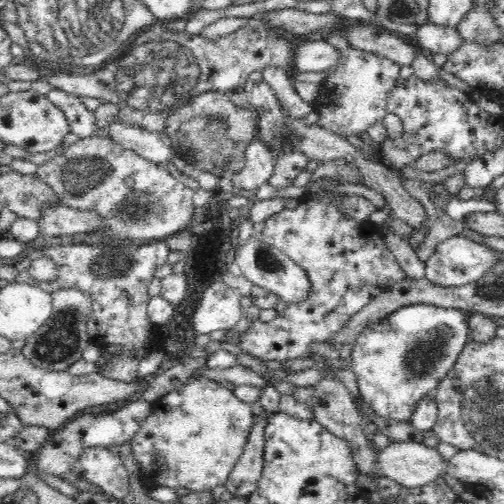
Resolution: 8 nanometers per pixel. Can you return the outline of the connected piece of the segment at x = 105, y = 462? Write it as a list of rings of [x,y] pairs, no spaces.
[[[95,446],[83,450],[71,470],[77,474],[78,478],[85,478],[89,483],[100,486],[105,493],[117,499],[123,499],[129,493],[128,472],[120,457],[110,452],[108,447]]]

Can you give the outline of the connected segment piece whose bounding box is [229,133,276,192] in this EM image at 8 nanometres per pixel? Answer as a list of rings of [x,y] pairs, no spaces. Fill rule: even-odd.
[[[257,133],[246,146],[244,154],[246,163],[243,169],[229,174],[229,177],[234,187],[254,192],[269,182],[276,158],[270,147],[257,136]]]

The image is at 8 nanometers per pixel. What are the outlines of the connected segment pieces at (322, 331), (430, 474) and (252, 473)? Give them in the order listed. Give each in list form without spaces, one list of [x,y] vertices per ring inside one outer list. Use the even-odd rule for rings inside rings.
[[[328,186],[304,194],[296,208],[286,208],[270,216],[263,222],[264,230],[251,234],[256,241],[284,252],[300,264],[313,286],[304,302],[288,305],[283,315],[269,322],[258,318],[248,330],[240,332],[237,346],[244,353],[271,363],[278,360],[284,363],[310,355],[313,343],[328,342],[370,299],[407,277],[394,254],[386,247],[384,232],[369,220],[358,222],[348,218],[338,204],[342,198],[348,198],[348,194],[328,190]]]
[[[390,442],[377,451],[380,474],[408,488],[435,482],[448,471],[446,462],[435,448],[418,442]]]
[[[264,410],[262,416],[255,416],[250,434],[246,439],[242,454],[238,462],[229,474],[225,484],[228,492],[233,496],[244,496],[249,498],[256,491],[257,483],[263,471],[265,438],[264,430],[268,420],[272,418],[274,412]]]

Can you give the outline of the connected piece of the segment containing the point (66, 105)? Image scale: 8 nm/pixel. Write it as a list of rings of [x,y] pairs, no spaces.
[[[53,88],[46,97],[64,111],[70,123],[71,132],[76,136],[85,139],[98,134],[94,111],[86,108],[81,97],[56,88]]]

